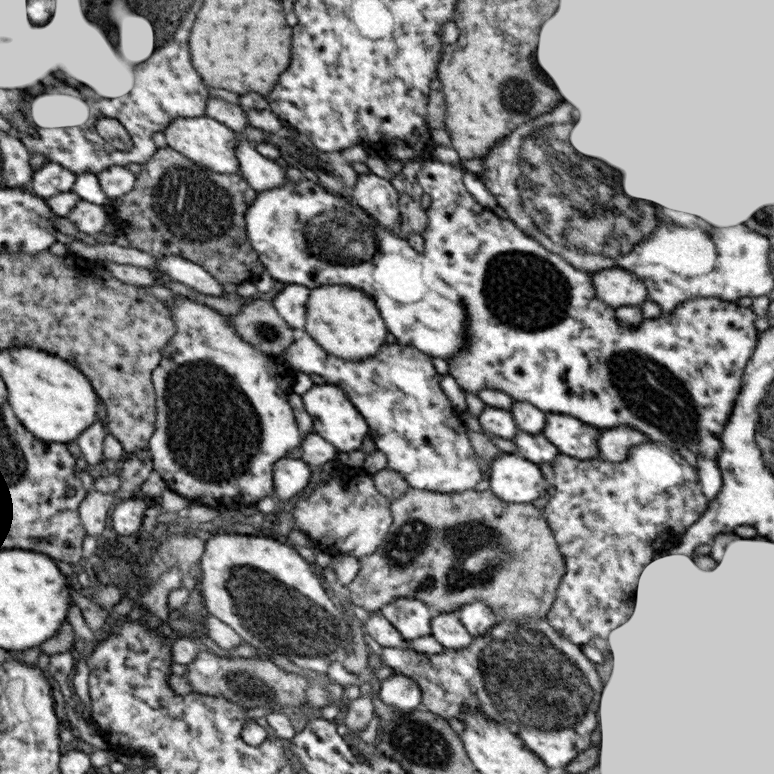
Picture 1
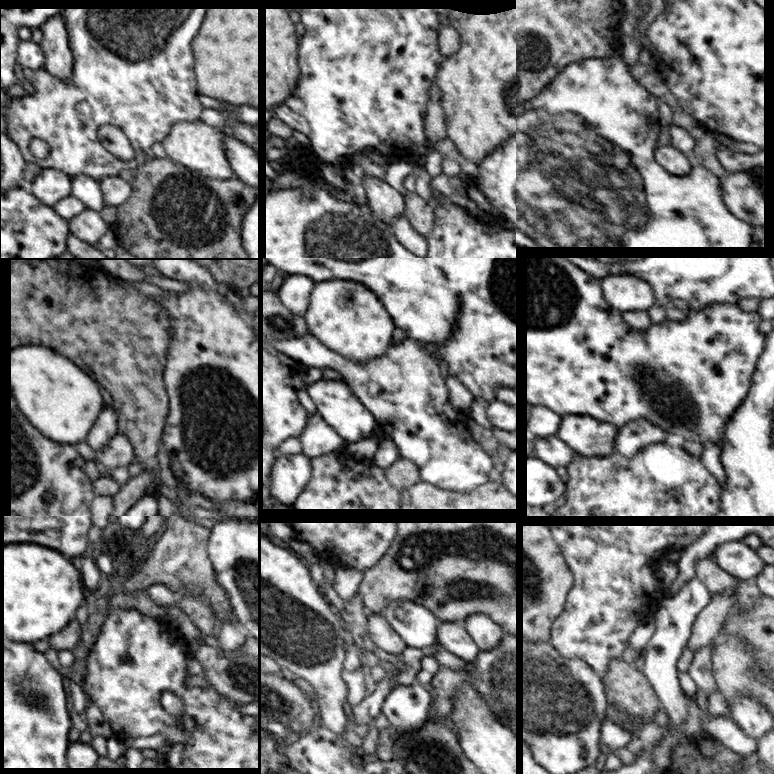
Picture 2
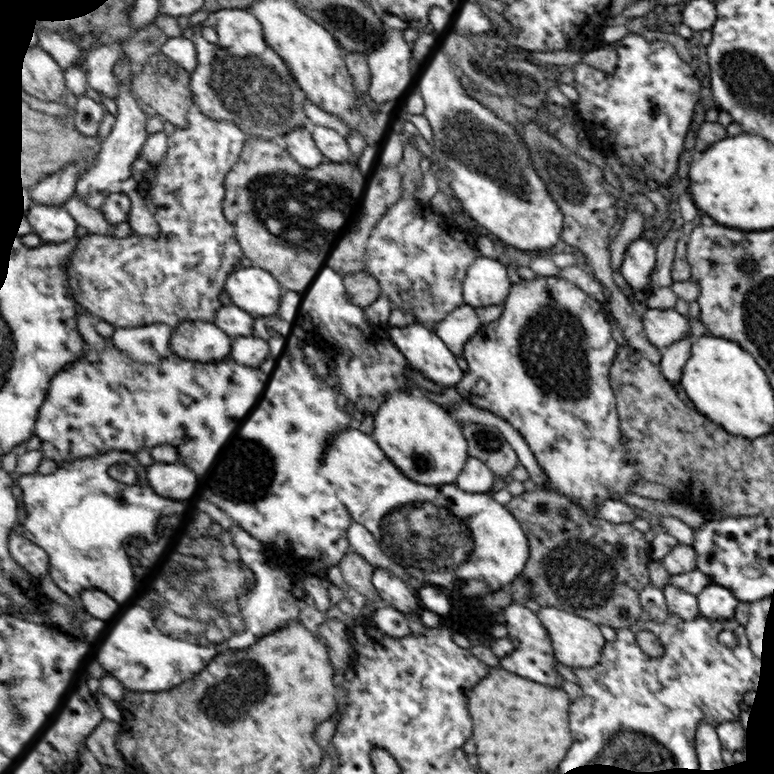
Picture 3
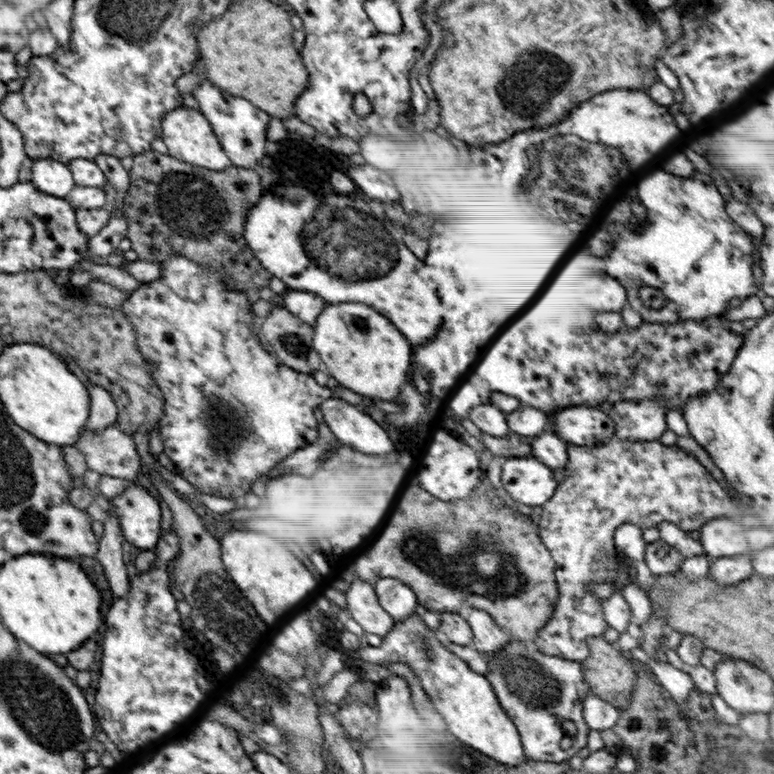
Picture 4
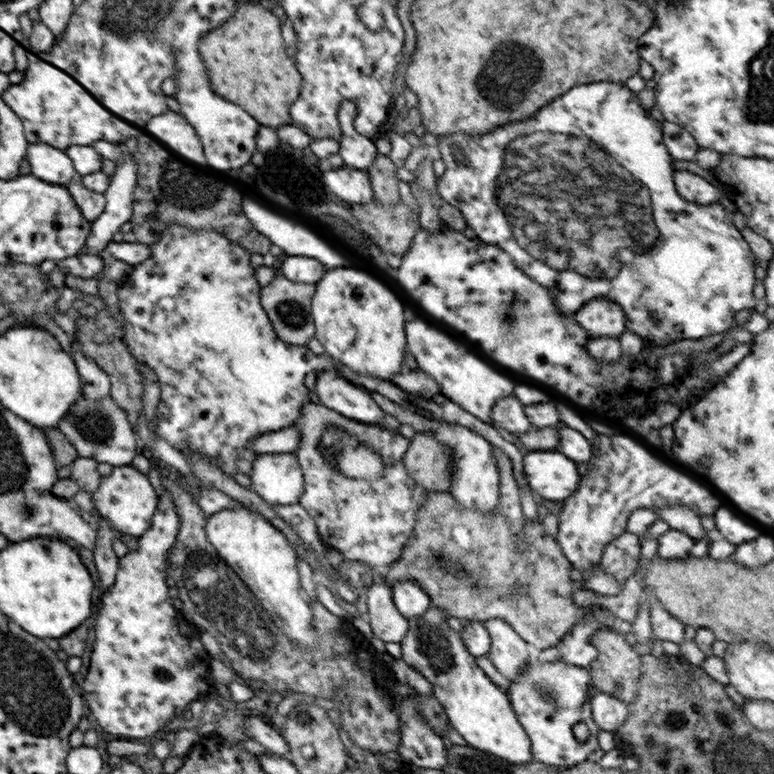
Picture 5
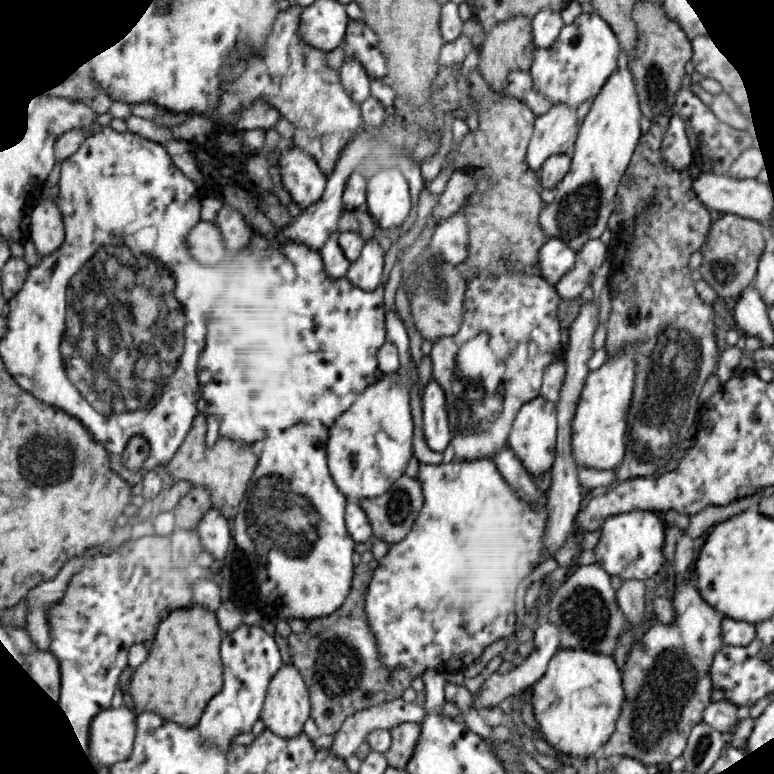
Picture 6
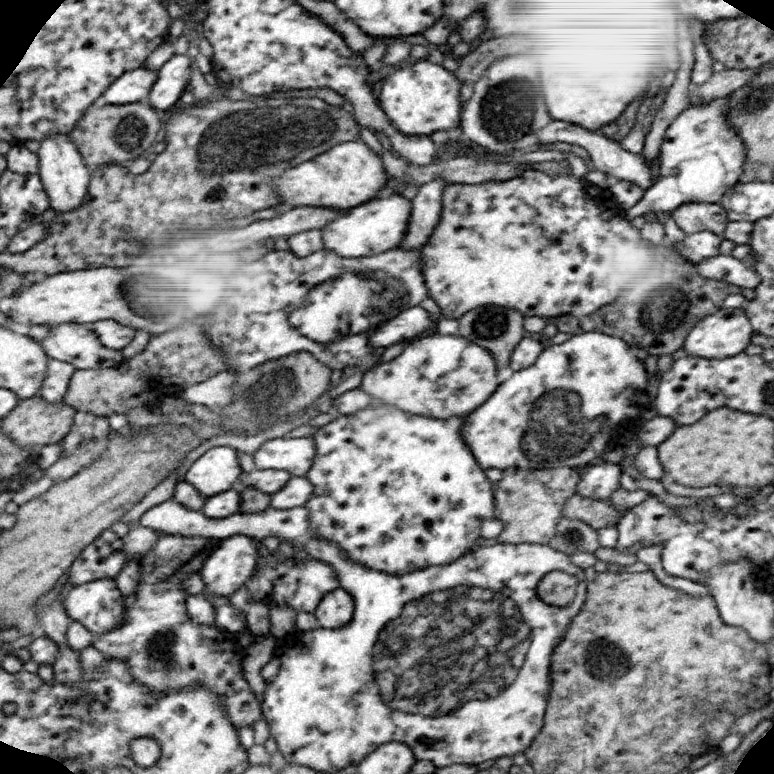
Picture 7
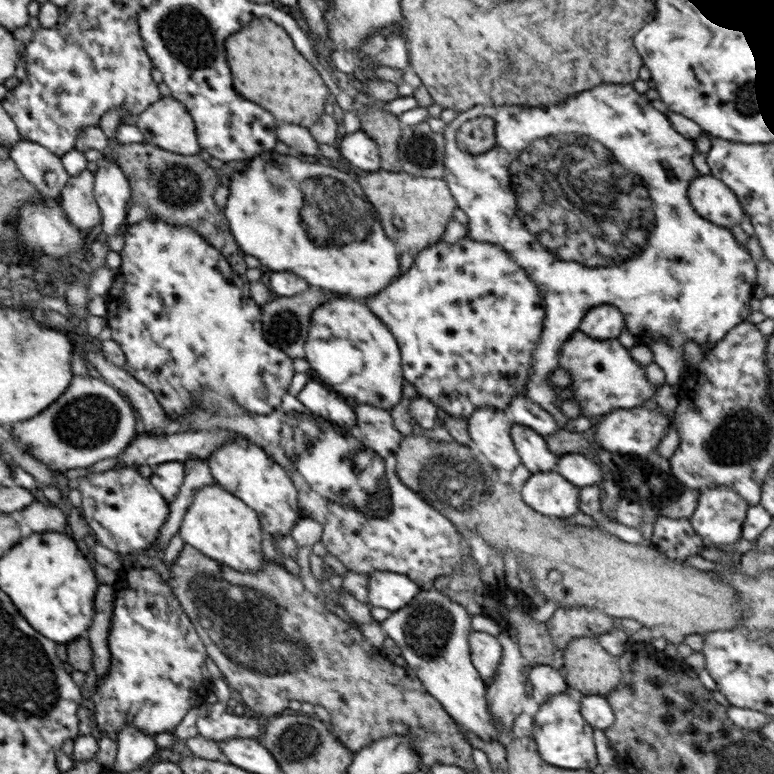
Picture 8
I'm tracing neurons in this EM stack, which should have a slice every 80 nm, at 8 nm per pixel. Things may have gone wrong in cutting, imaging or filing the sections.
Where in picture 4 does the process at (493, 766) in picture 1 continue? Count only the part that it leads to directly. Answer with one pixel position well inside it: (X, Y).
(472, 715)

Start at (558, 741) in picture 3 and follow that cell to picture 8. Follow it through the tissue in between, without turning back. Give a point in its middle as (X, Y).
(266, 67)

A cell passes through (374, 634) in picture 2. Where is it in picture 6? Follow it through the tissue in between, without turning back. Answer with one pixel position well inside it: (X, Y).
(571, 286)

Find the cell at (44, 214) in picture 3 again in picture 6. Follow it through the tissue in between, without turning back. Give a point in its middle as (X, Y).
(324, 25)

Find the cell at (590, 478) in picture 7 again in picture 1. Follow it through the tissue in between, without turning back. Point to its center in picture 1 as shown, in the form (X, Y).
(376, 197)

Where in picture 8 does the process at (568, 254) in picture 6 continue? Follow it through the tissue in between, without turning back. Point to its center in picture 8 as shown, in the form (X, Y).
(387, 591)

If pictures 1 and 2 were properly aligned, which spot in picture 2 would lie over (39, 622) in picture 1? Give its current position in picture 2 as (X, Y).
(43, 616)

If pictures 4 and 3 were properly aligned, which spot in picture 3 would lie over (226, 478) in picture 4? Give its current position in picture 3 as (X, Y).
(553, 305)

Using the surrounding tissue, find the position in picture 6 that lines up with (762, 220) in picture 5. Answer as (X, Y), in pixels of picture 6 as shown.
(37, 164)

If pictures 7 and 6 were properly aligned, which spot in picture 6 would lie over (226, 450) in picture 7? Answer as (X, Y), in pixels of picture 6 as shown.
(401, 214)

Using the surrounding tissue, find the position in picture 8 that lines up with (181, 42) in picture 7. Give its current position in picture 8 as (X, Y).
(196, 740)

